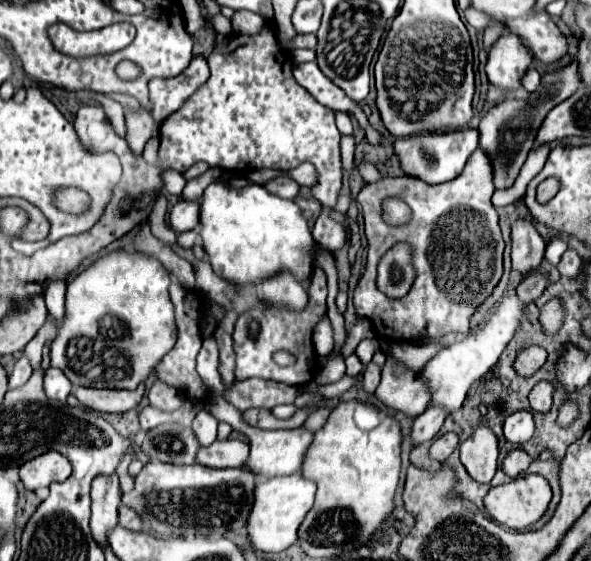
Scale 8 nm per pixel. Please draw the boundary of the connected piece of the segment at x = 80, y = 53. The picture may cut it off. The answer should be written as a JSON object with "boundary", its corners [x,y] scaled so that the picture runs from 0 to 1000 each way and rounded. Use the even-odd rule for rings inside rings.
{"boundary":[[[205,39],[171,53],[130,57],[112,43],[98,41],[83,46],[80,61],[98,91],[127,103],[151,103],[208,89],[227,71],[230,52],[218,41]]]}

